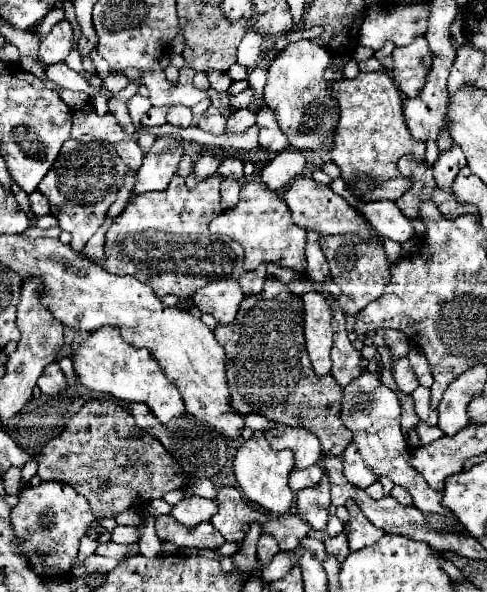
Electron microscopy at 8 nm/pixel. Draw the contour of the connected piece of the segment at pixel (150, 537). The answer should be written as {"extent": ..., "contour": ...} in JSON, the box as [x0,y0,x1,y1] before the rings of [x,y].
{"extent":[139,516,161,558],"contour":[[[147,516],[143,518],[143,522],[139,524],[139,530],[141,530],[141,540],[139,540],[139,548],[141,548],[141,554],[147,556],[147,558],[153,558],[157,556],[157,552],[161,550],[161,540],[159,536],[155,534],[155,518],[153,516]]]}

